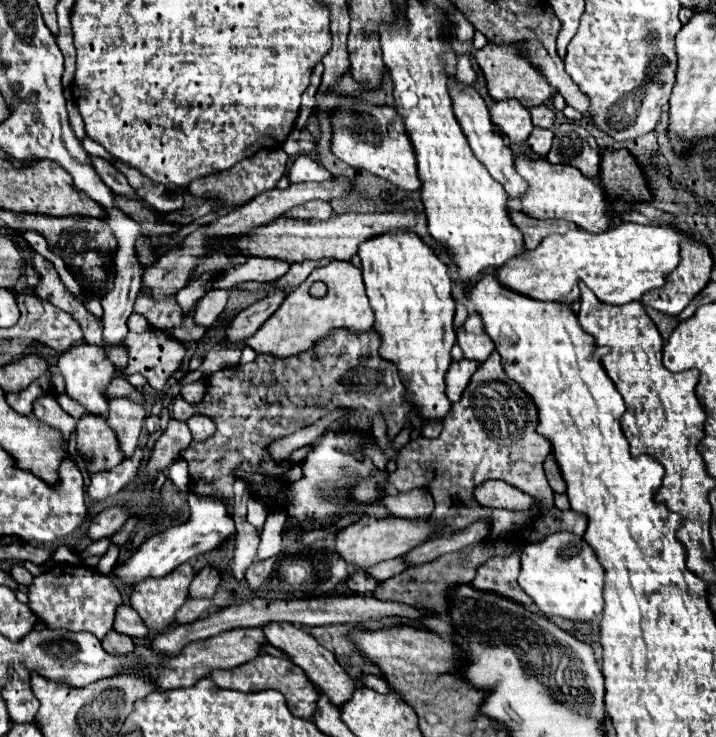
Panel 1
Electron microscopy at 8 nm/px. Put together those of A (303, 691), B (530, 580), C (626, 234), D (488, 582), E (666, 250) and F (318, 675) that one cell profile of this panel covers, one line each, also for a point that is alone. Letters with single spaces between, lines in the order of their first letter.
A
B
C E
D
F

